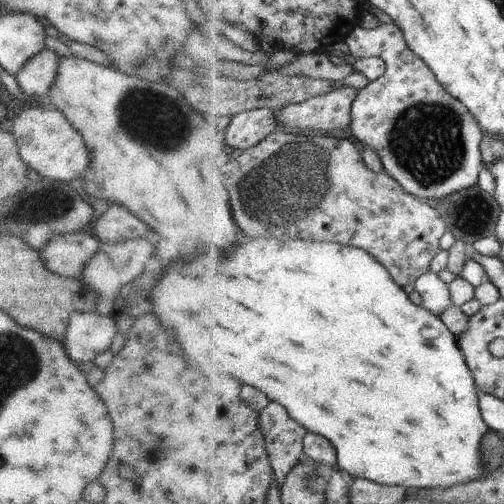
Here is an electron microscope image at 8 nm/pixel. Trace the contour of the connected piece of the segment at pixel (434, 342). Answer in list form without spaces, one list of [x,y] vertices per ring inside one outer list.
[[[292,237],[288,242],[282,242],[280,238],[250,240],[250,242],[244,242],[244,240],[242,240],[242,244],[240,244],[240,248],[236,250],[236,254],[234,254],[230,260],[226,260],[226,262],[224,262],[222,256],[220,256],[220,258],[202,258],[202,256],[200,256],[200,258],[198,258],[196,262],[192,262],[192,264],[180,260],[180,262],[166,274],[166,278],[160,280],[160,284],[158,284],[156,292],[154,292],[154,298],[150,296],[150,300],[152,300],[152,308],[148,310],[148,313],[154,314],[154,316],[160,320],[160,326],[162,326],[166,332],[168,332],[168,326],[172,326],[172,330],[176,330],[176,336],[180,338],[180,346],[182,346],[182,352],[184,352],[184,360],[188,362],[190,368],[198,370],[200,374],[205,375],[218,376],[219,374],[230,374],[230,376],[234,376],[234,378],[242,378],[244,382],[262,388],[272,400],[280,400],[282,404],[286,404],[286,408],[290,408],[292,416],[296,416],[300,424],[304,424],[308,430],[316,430],[316,432],[328,436],[328,438],[336,444],[336,448],[338,448],[339,466],[352,476],[353,479],[363,478],[373,480],[383,485],[394,484],[394,486],[396,486],[396,484],[402,484],[402,486],[406,486],[406,488],[412,488],[412,484],[414,484],[414,488],[452,488],[452,486],[456,486],[456,484],[470,484],[470,482],[474,482],[474,480],[482,480],[482,478],[486,478],[486,476],[490,474],[490,470],[488,470],[488,466],[486,466],[486,462],[484,462],[484,458],[482,458],[482,438],[484,438],[484,434],[488,432],[488,426],[486,426],[486,422],[482,420],[482,414],[480,414],[475,377],[471,369],[468,368],[467,360],[463,355],[462,349],[459,347],[454,332],[446,326],[446,322],[444,322],[440,316],[432,314],[425,305],[420,306],[414,304],[412,298],[408,296],[408,292],[404,290],[404,287],[400,286],[400,284],[394,280],[392,272],[390,272],[380,260],[376,260],[368,250],[364,250],[364,248],[358,246],[350,246],[350,244],[338,244],[336,242],[324,242],[324,240],[310,240],[310,238],[301,237]]]

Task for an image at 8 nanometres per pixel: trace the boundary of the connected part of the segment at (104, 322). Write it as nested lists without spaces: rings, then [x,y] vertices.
[[[97,311],[89,314],[73,312],[64,334],[63,346],[78,366],[93,362],[96,356],[110,348],[118,330],[111,315],[103,315]]]

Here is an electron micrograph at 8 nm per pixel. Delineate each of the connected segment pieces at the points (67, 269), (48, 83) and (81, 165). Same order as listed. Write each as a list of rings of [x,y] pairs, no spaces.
[[[70,232],[48,240],[38,254],[44,268],[48,268],[52,274],[76,277],[82,274],[86,262],[98,252],[98,242],[91,232]]]
[[[46,47],[42,48],[17,72],[20,90],[32,98],[40,99],[41,96],[48,95],[61,64],[62,57]]]
[[[25,108],[8,122],[8,128],[18,143],[20,158],[43,179],[69,183],[86,172],[90,164],[87,144],[61,110]]]

